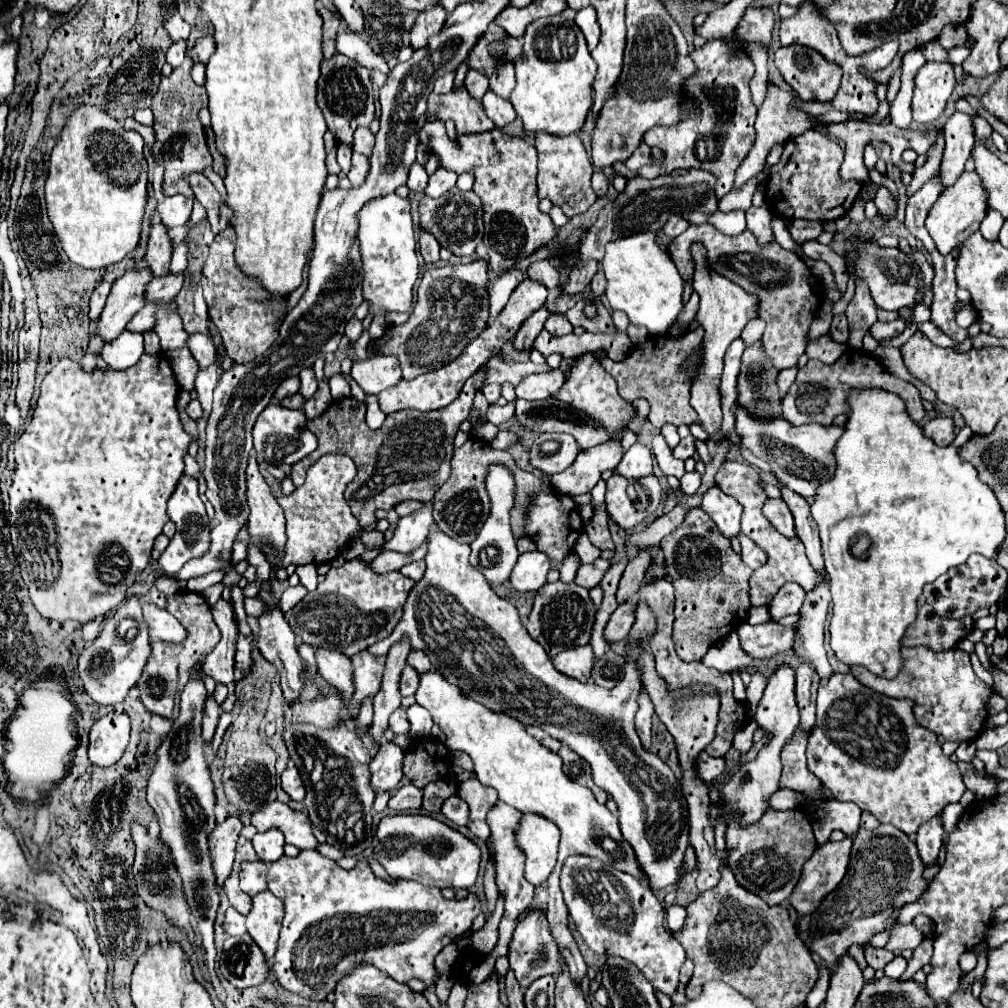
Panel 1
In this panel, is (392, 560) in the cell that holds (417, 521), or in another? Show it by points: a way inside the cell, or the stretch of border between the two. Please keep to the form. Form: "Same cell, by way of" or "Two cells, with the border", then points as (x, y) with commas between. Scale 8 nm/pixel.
Two cells, with the border (369, 563), (385, 551), (413, 552), (428, 540)

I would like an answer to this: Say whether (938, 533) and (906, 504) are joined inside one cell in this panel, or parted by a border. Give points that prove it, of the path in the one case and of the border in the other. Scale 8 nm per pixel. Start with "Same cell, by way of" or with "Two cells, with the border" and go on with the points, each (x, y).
Same cell, by way of (936, 533)

